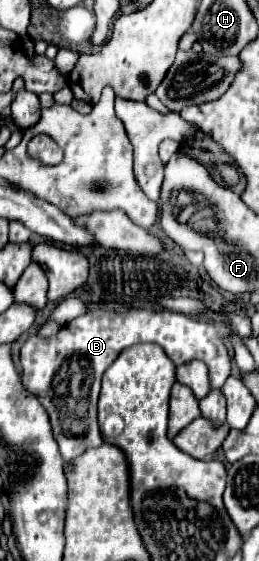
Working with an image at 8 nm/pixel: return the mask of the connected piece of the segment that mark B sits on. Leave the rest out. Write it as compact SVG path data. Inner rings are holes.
M130 309L126 315L106 311L86 313L64 325L54 337L46 339L32 335L22 345L22 381L48 411L62 459L72 461L84 451L104 443L96 417L100 379L106 367L120 355L122 349L136 343L158 343L176 365L192 359L204 361L210 369L210 387L222 387L231 373L225 339L230 339L230 334L222 325L198 321L194 317L172 311L158 313L148 309Z

